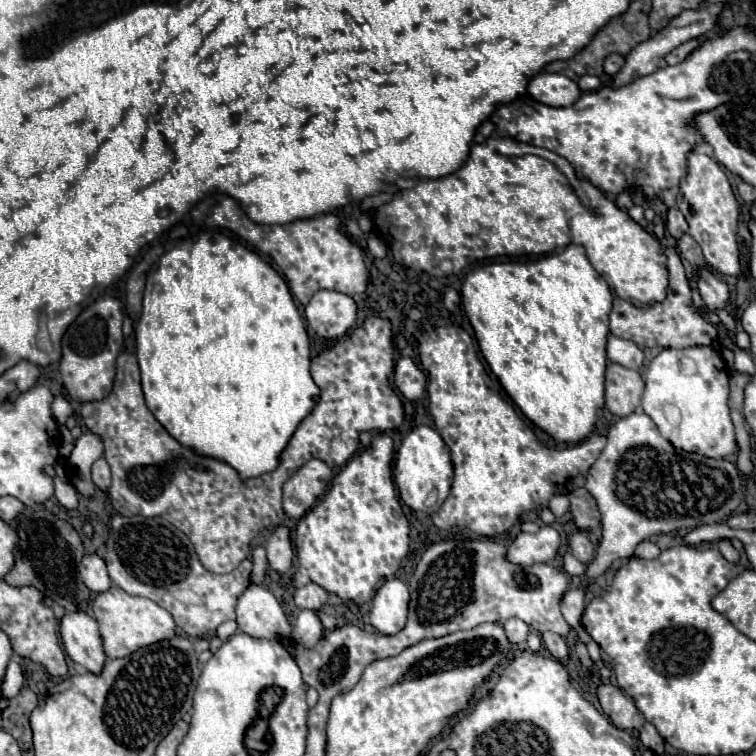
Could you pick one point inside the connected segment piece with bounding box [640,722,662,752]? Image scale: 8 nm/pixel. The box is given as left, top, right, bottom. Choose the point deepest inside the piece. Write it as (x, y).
(648, 735)

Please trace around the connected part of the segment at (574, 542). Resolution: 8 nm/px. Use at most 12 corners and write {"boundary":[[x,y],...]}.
{"boundary":[[582,532],[568,538],[570,552],[584,564],[594,558],[594,546]]}

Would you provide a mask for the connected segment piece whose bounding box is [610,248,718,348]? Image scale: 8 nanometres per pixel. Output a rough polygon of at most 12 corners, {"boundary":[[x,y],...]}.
{"boundary":[[676,248],[662,304],[614,298],[610,332],[640,348],[710,346]]}

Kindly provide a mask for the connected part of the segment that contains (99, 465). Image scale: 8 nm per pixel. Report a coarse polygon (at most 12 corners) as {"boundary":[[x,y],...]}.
{"boundary":[[104,458],[92,464],[92,480],[102,490],[110,486],[110,466]]}

